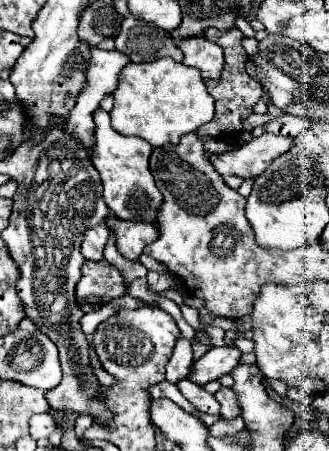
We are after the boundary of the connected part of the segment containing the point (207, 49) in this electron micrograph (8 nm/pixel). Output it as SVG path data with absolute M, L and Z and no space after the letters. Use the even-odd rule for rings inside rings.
M190 37L190 39L180 39L178 49L184 53L184 61L196 69L200 69L204 79L218 79L224 67L224 55L222 49L208 41L206 37Z

